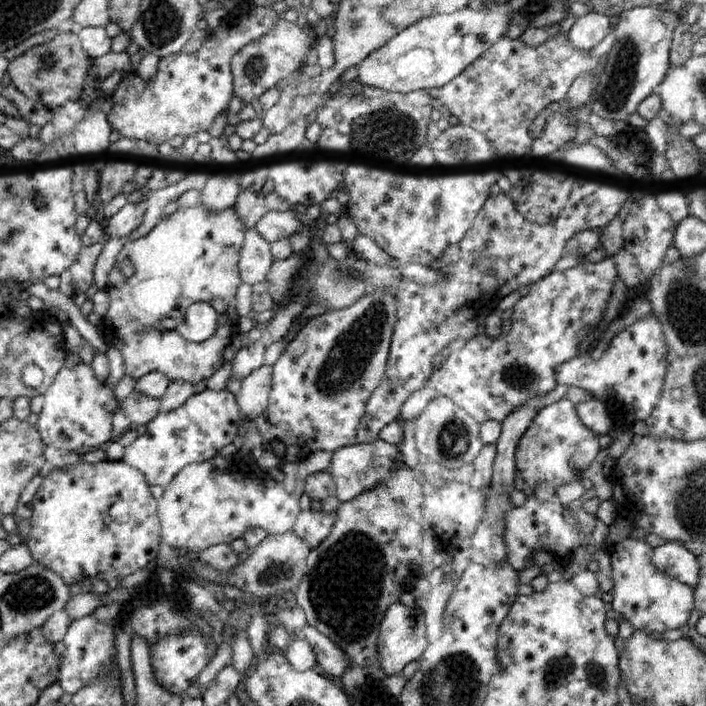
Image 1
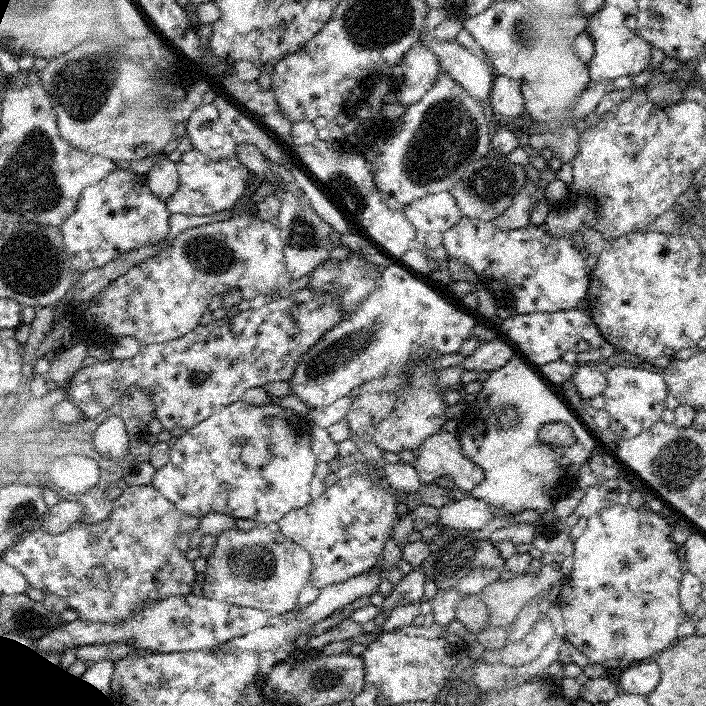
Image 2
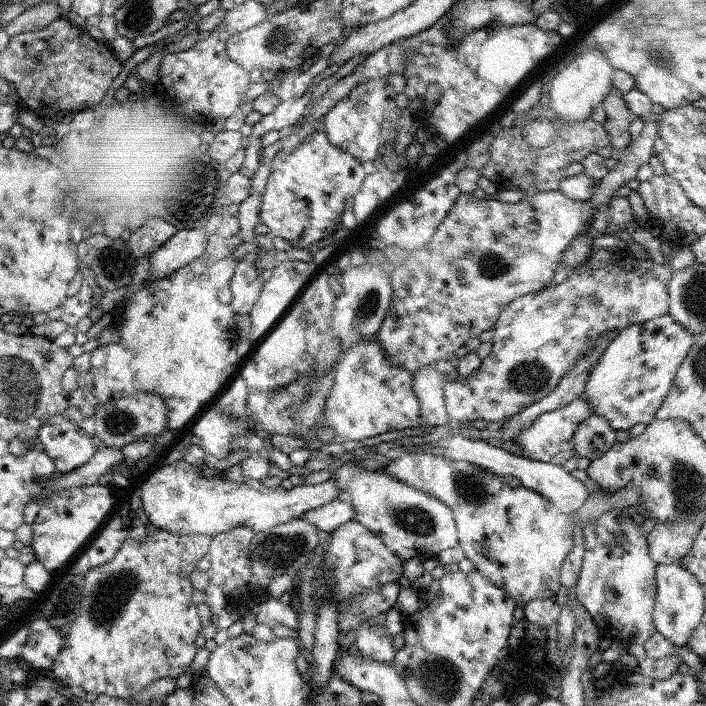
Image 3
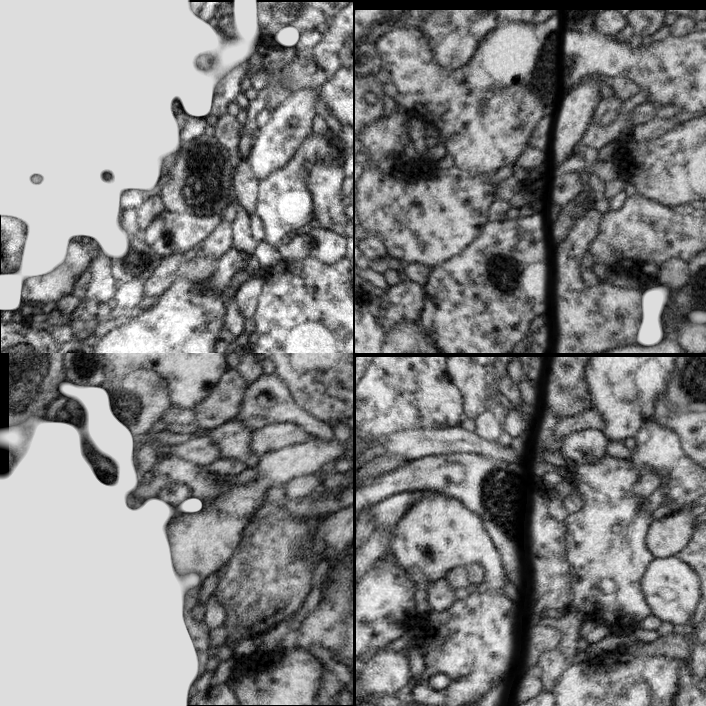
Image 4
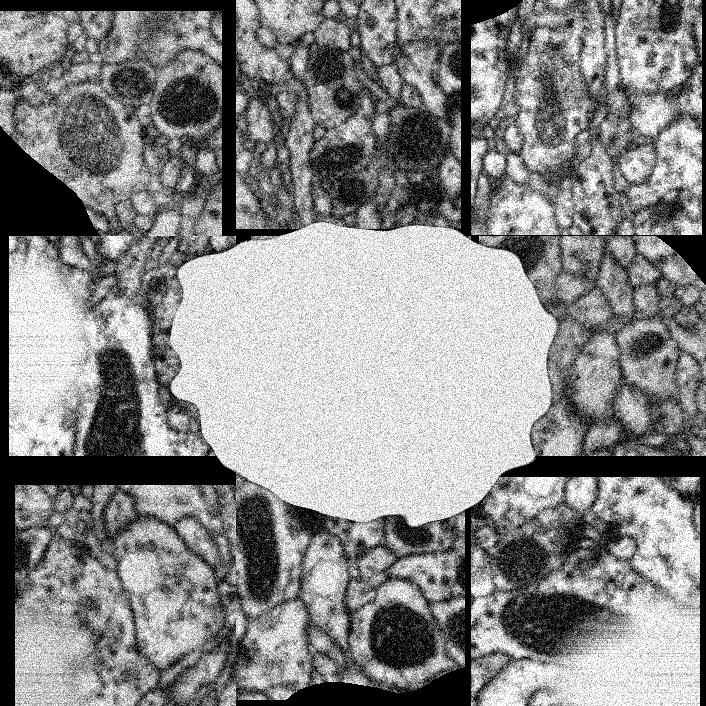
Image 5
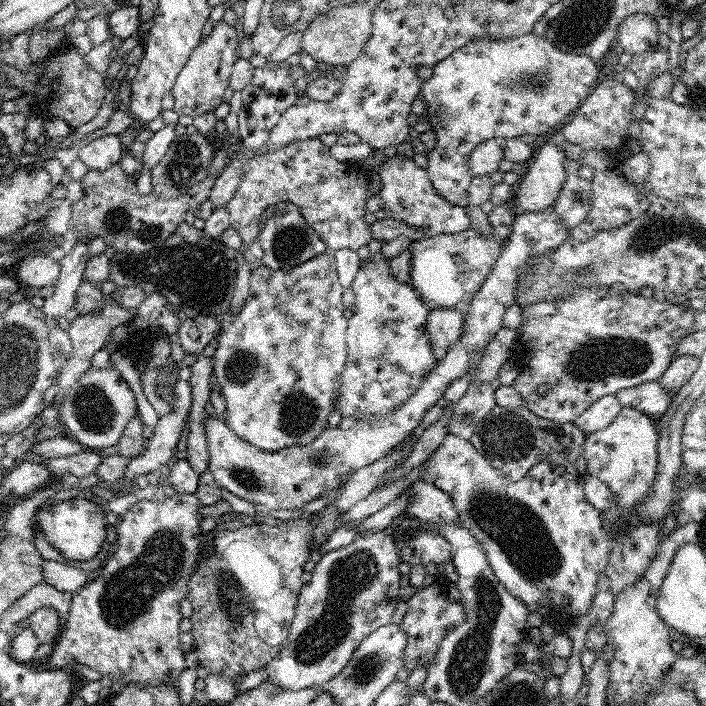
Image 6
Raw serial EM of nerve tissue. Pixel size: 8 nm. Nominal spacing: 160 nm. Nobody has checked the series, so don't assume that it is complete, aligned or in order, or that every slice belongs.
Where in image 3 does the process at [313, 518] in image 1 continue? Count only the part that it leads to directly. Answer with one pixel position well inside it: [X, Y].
[327, 519]

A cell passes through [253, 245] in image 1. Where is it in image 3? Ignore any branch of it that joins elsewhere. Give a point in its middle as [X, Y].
[246, 285]

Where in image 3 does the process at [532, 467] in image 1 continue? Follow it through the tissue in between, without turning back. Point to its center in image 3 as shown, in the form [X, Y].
[549, 438]

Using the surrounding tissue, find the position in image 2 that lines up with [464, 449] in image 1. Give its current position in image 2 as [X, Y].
[297, 206]

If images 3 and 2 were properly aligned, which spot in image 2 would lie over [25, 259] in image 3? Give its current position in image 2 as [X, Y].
[627, 560]

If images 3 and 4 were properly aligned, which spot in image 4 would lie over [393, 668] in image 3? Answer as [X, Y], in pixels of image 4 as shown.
[415, 693]

